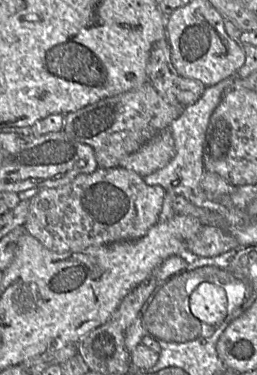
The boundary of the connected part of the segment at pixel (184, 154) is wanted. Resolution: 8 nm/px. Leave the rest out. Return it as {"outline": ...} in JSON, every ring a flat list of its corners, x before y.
{"outline":[[228,77,218,84,206,87,199,100,190,106,184,107,182,113,169,126,175,143,175,156,164,168,144,177,145,182,150,186,159,185,168,194,176,194,185,197,195,206,209,210,221,208,221,204,209,200,207,194,201,187,201,180,205,172,203,164,203,144,210,117,219,105,225,93,234,87,237,77]]}

